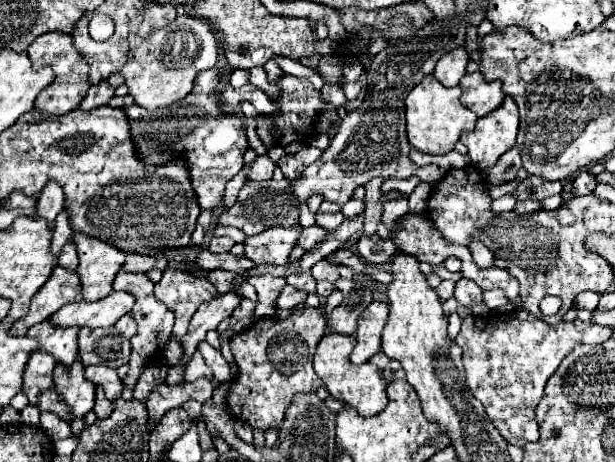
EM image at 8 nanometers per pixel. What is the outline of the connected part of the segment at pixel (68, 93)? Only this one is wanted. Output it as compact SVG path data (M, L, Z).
M60 31L44 33L38 39L34 39L34 43L28 47L28 57L30 57L34 69L40 69L40 67L48 65L56 73L54 81L50 83L50 87L46 87L42 91L42 95L38 95L34 107L42 109L44 115L64 115L64 113L68 113L72 109L78 109L80 101L88 93L90 79L88 79L88 63L78 53L78 49L74 47L72 35L66 35L66 33L60 33Z

